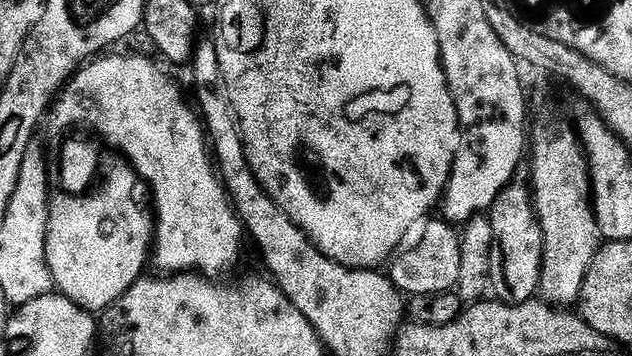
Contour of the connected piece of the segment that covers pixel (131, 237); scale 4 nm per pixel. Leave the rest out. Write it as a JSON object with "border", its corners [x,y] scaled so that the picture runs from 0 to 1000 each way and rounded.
{"border":[[[182,472],[168,492],[169,514],[158,520],[146,556],[104,539],[78,567],[74,621],[74,736],[92,823],[139,876],[161,876],[174,865],[212,792],[228,778],[242,713],[242,618],[214,570],[217,492],[207,472]]]}

